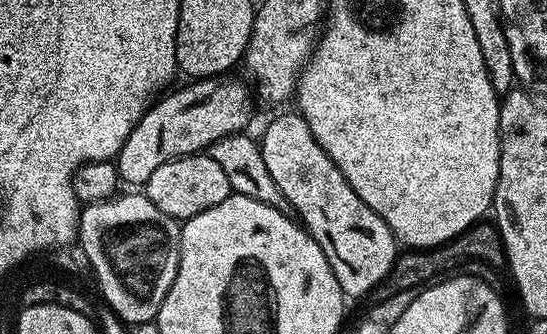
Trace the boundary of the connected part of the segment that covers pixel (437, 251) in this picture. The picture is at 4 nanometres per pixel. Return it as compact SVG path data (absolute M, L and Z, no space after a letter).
M479 221L473 227L463 231L450 242L442 244L433 249L406 249L395 258L392 269L385 279L374 288L373 298L390 299L393 295L398 295L401 291L413 292L415 289L422 289L431 281L439 278L438 270L441 267L458 267L461 263L487 263L490 267L507 266L506 246L502 240L497 226L493 222Z

